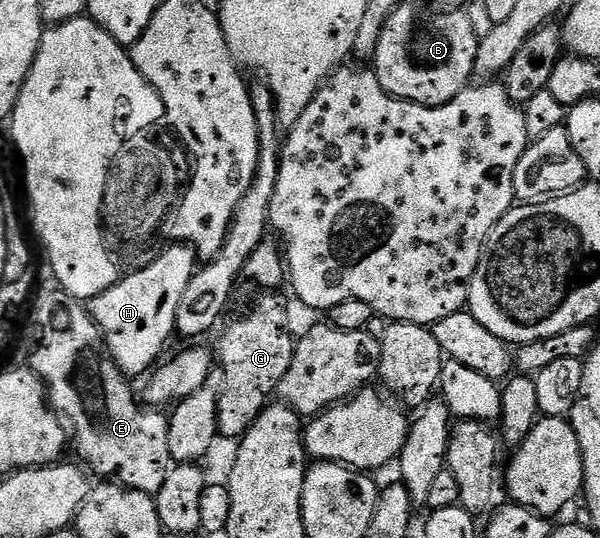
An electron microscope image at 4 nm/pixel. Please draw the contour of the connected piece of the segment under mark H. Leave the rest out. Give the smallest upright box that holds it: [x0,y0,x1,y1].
[88,245,195,376]

